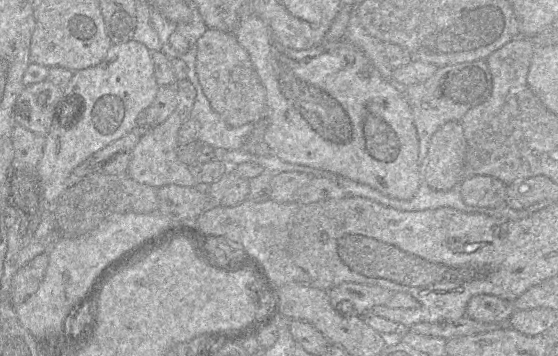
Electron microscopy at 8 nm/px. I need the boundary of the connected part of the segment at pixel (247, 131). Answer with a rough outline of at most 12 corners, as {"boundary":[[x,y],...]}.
{"boundary":[[196,45],[178,56],[196,89],[191,118],[199,123],[198,140],[218,151],[243,149],[254,123],[220,123],[195,70]]}

